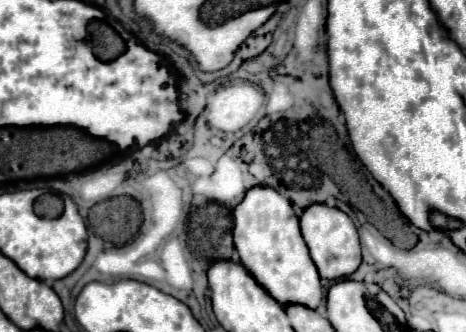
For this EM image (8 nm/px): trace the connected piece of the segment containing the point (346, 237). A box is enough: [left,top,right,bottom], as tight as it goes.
[300,204,362,280]

